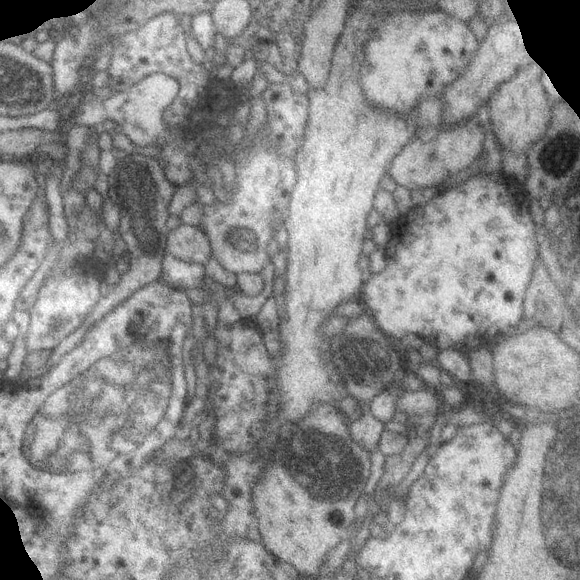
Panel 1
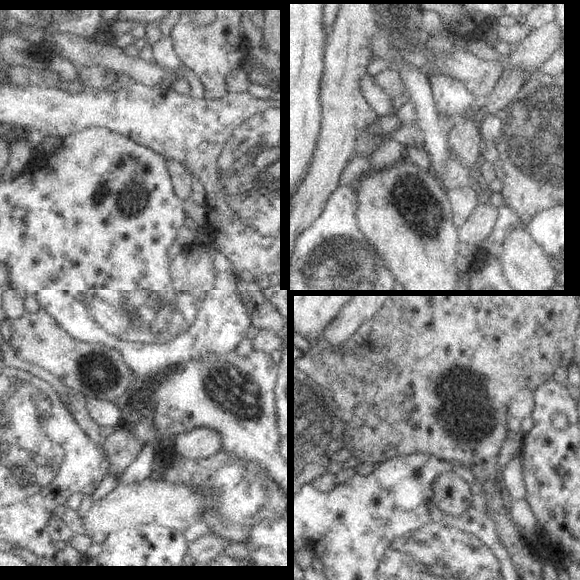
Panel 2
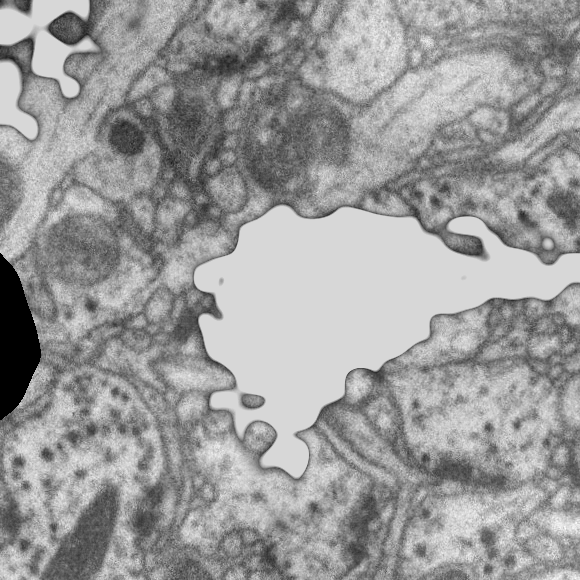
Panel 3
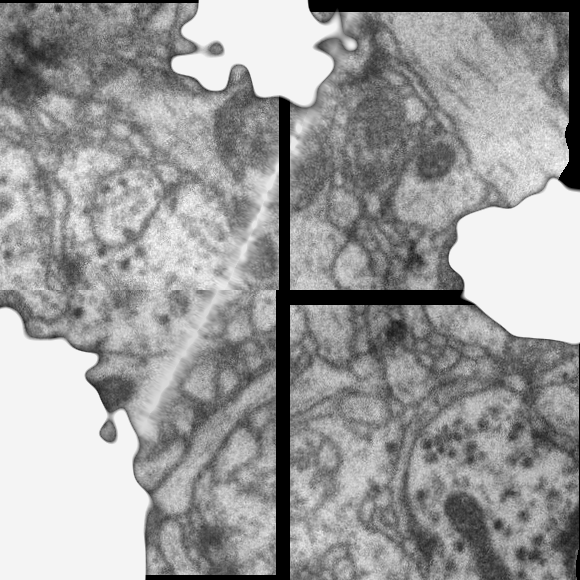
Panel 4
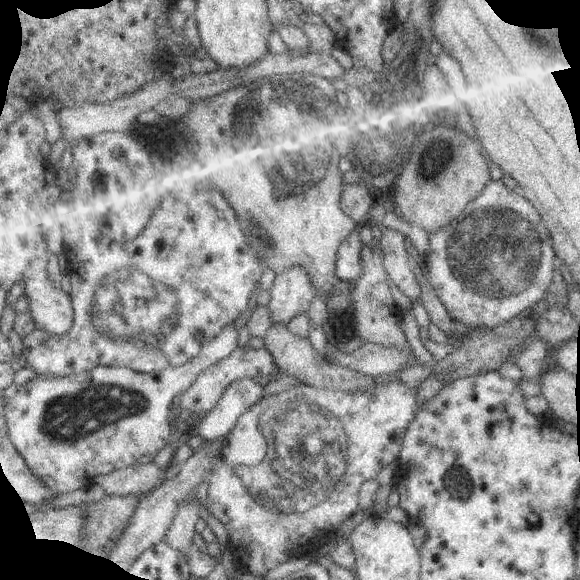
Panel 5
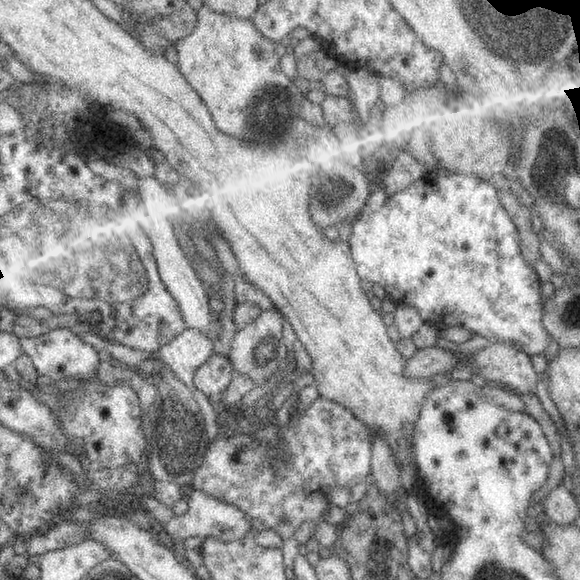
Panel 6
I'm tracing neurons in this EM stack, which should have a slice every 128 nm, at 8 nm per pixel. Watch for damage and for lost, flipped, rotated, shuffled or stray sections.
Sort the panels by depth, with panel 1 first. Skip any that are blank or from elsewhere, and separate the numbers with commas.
1, 6, 3, 4, 5, 2

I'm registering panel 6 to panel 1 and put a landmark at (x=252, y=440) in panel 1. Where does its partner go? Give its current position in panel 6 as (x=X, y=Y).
(x=206, y=164)

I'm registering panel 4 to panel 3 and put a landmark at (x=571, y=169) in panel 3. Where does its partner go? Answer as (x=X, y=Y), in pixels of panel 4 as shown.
(x=0, y=166)

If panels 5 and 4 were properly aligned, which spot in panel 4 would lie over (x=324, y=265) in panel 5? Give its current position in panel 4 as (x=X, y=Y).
(x=317, y=281)

